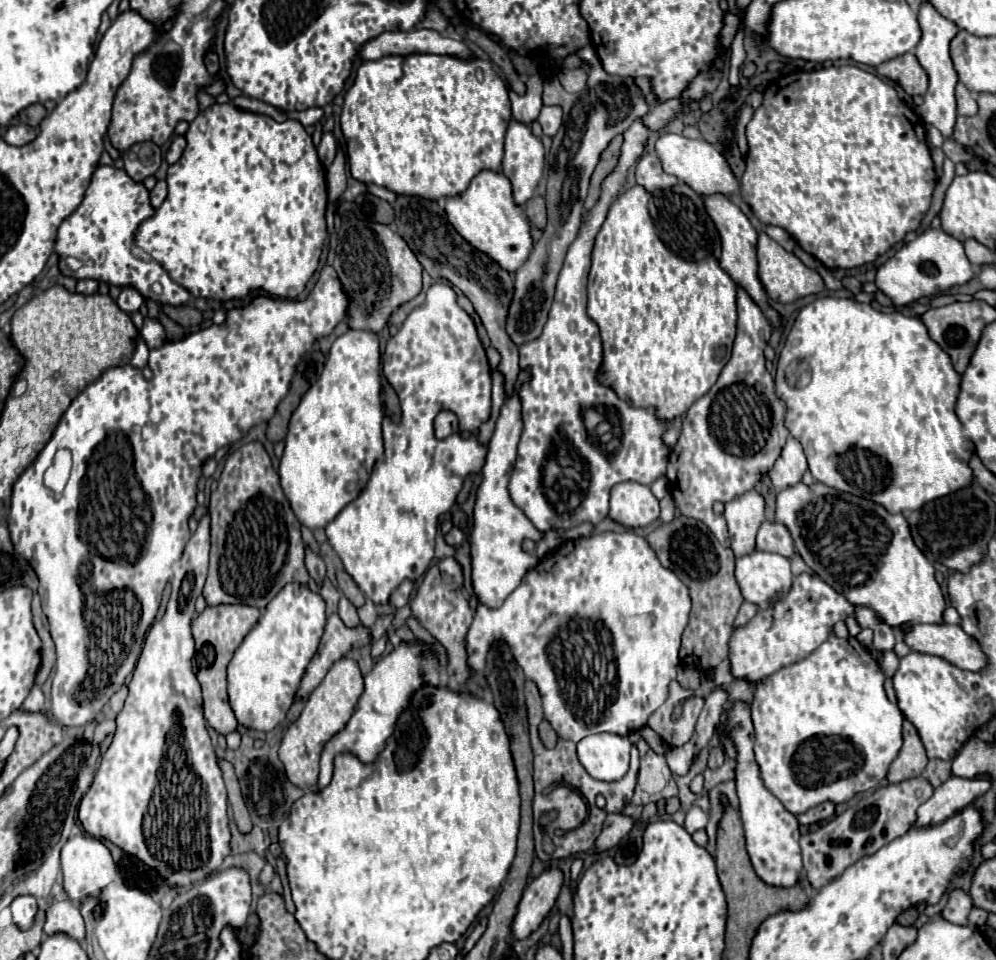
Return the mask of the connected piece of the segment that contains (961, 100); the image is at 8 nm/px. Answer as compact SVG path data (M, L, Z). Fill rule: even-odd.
M961 82L955 88L955 98L957 98L957 114L961 114L961 116L977 114L977 100Z

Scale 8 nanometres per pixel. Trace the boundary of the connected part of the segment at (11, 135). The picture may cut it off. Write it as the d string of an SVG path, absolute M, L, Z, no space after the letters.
M15 124L15 126L9 126L9 128L7 128L3 140L5 140L7 144L11 144L11 146L25 146L27 142L35 140L35 136L37 136L37 130L33 130L31 126L27 126L27 124L19 124L19 126L17 126L17 124Z

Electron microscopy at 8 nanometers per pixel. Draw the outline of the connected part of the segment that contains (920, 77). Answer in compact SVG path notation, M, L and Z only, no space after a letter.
M911 52L879 64L877 74L901 84L901 88L911 96L915 96L915 94L923 96L927 92L927 74L921 68L915 54L911 54Z

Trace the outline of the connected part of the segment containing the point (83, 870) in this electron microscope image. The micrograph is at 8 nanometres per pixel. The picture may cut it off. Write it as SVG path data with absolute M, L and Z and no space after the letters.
M87 832L71 836L65 842L61 850L61 868L63 868L63 888L71 900L83 900L85 896L99 896L99 890L103 890L117 876L117 866L111 858L109 848L99 838Z

